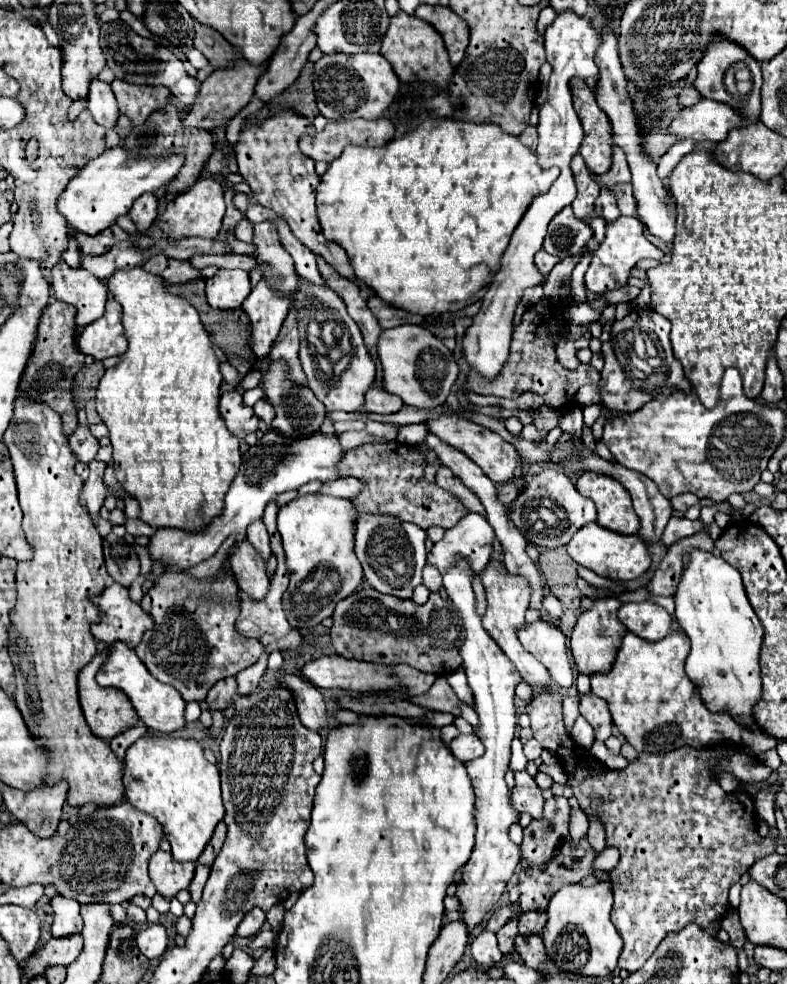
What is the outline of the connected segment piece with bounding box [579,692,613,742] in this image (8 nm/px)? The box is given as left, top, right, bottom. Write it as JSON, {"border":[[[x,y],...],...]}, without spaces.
{"border":[[[593,692],[589,694],[581,694],[581,702],[579,702],[579,712],[583,714],[583,718],[587,722],[591,722],[591,726],[595,728],[595,738],[597,740],[607,740],[611,736],[613,730],[613,722],[607,710],[607,702],[599,700]]]}

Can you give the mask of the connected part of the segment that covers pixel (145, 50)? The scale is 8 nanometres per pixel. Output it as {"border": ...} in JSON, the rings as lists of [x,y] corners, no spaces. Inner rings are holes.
{"border":[[[123,20],[101,24],[101,46],[103,46],[103,54],[107,58],[107,66],[115,72],[115,78],[127,80],[131,84],[167,86],[171,90],[171,94],[175,94],[179,98],[179,102],[183,102],[185,106],[193,106],[201,82],[185,70],[185,64],[171,50],[163,48],[161,44],[157,44],[149,38],[141,38]]]}

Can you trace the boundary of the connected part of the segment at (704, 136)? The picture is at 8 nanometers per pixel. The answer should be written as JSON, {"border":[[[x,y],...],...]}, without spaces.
{"border":[[[701,98],[695,106],[683,108],[681,116],[671,122],[669,130],[679,140],[693,138],[695,142],[723,142],[733,128],[743,126],[743,116],[723,102]]]}

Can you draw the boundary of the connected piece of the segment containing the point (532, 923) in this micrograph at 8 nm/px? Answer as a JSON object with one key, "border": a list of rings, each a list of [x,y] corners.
{"border":[[[523,912],[519,916],[519,934],[523,938],[529,938],[529,936],[541,932],[545,922],[547,922],[547,914],[545,912]]]}

